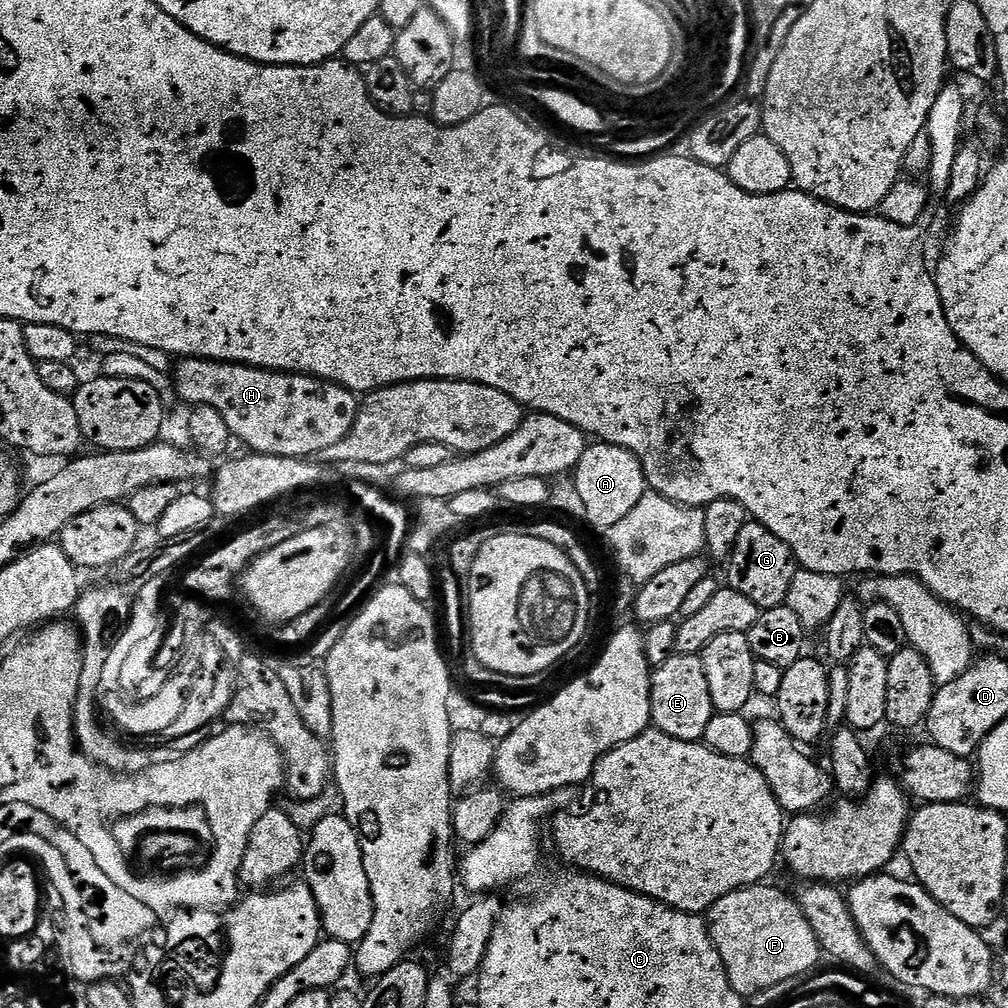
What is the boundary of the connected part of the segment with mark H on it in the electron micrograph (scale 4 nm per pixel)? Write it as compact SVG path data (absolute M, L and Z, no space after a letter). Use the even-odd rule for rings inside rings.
M181 359L174 368L174 392L188 406L214 406L214 410L218 410L226 421L233 441L241 440L249 453L258 456L319 457L350 434L358 411L357 393L328 380L301 376L299 372L272 372L268 368L255 368L249 364L227 364L221 360Z

